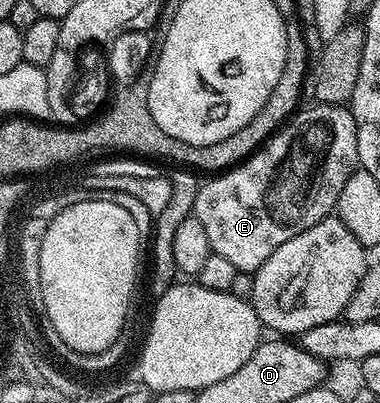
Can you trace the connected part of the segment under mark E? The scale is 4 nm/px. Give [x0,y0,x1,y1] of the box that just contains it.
[194,105,358,272]

